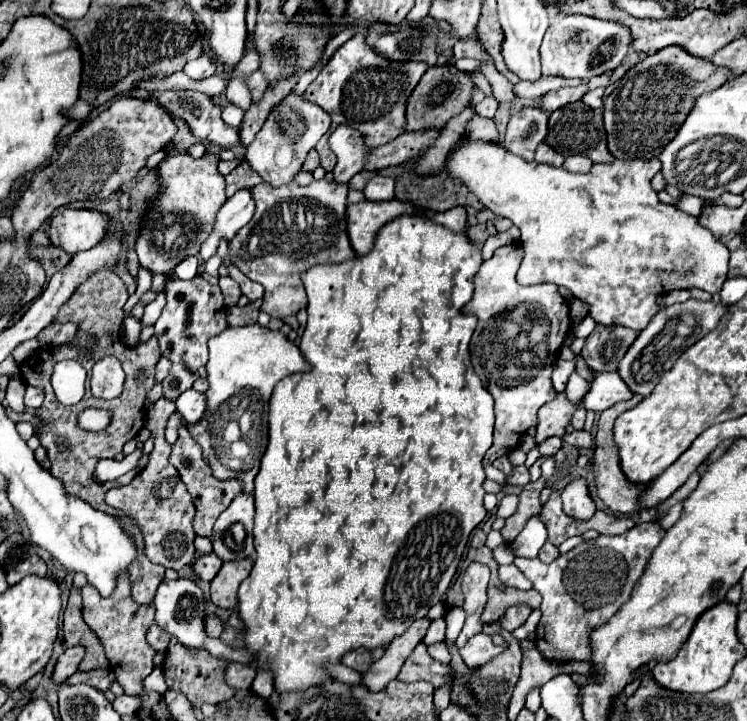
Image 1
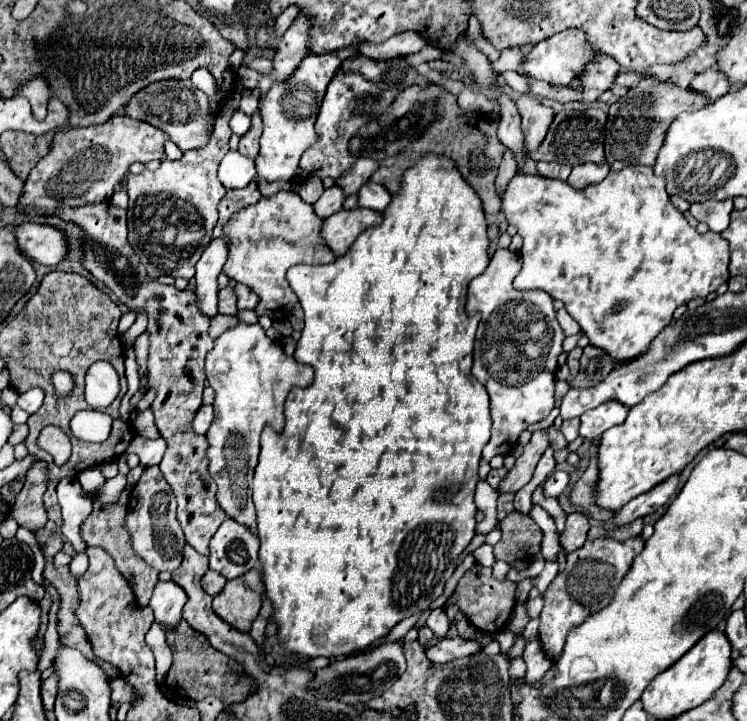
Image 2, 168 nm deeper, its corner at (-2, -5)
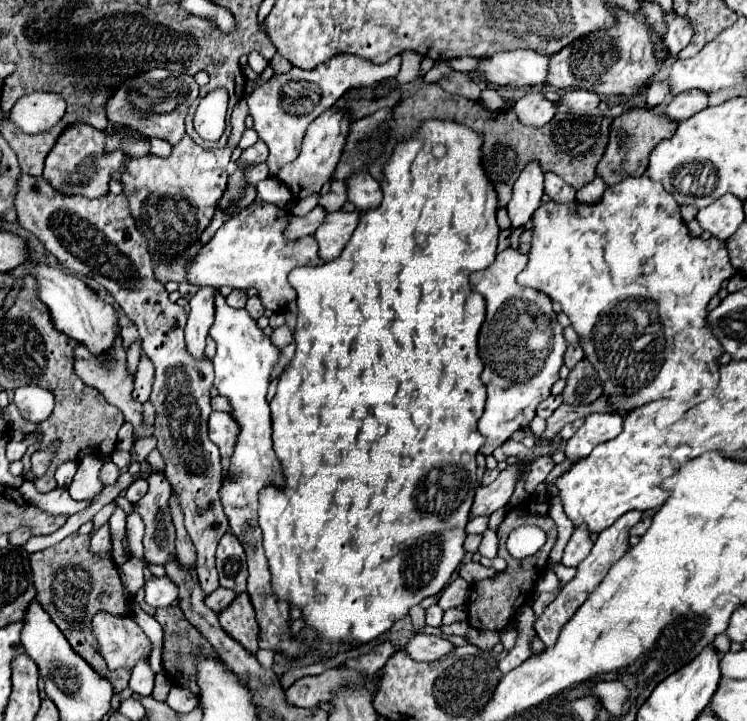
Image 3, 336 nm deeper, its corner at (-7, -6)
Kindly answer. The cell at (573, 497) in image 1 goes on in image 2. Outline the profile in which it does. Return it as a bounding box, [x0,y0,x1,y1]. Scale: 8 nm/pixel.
[559,513,589,553]

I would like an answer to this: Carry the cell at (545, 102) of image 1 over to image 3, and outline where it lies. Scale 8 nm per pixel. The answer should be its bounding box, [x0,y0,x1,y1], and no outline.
[548,2,664,96]

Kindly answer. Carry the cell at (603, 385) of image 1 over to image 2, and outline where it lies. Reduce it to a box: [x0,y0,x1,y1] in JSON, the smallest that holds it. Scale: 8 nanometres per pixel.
[579,401,627,441]

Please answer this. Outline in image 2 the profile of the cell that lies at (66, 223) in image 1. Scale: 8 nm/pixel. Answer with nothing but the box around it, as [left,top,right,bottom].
[15,223,67,265]

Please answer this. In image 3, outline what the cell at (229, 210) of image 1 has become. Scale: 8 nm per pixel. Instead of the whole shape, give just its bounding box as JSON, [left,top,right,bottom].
[186,286,216,358]

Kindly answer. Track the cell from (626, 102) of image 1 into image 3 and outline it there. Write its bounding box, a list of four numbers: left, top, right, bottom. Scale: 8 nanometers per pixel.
[596,108,678,184]

